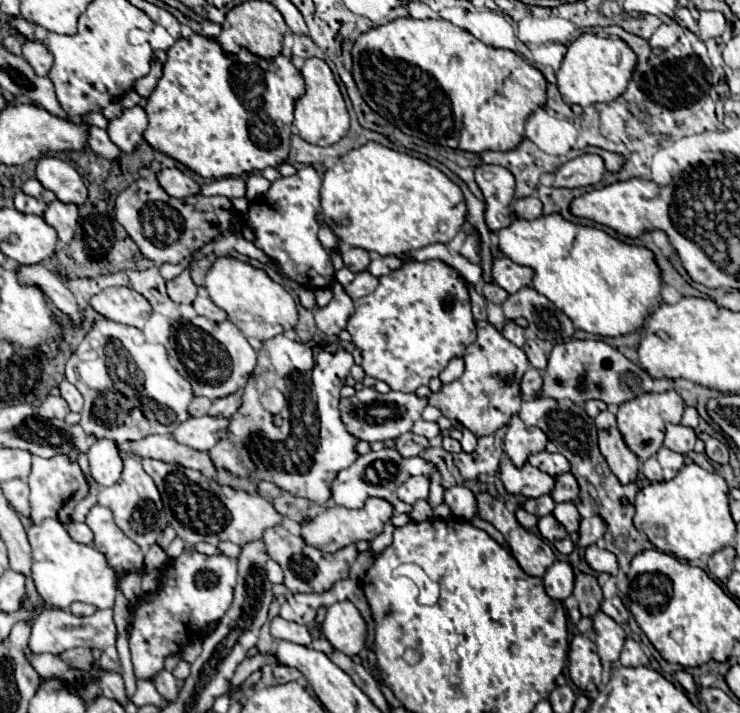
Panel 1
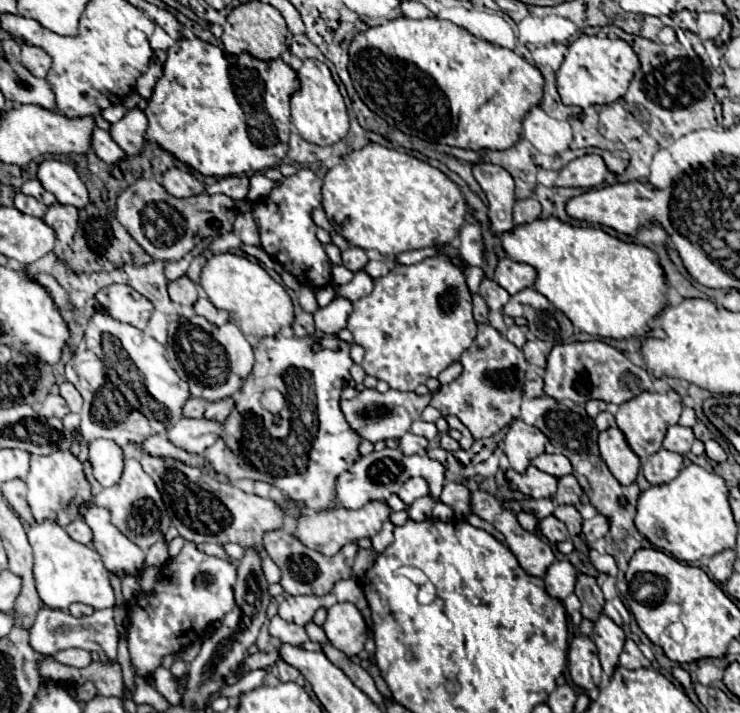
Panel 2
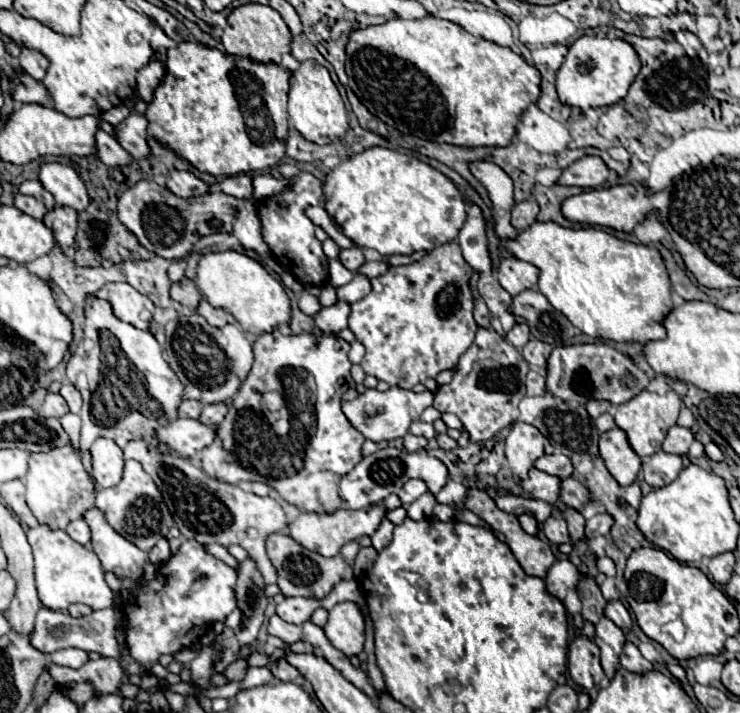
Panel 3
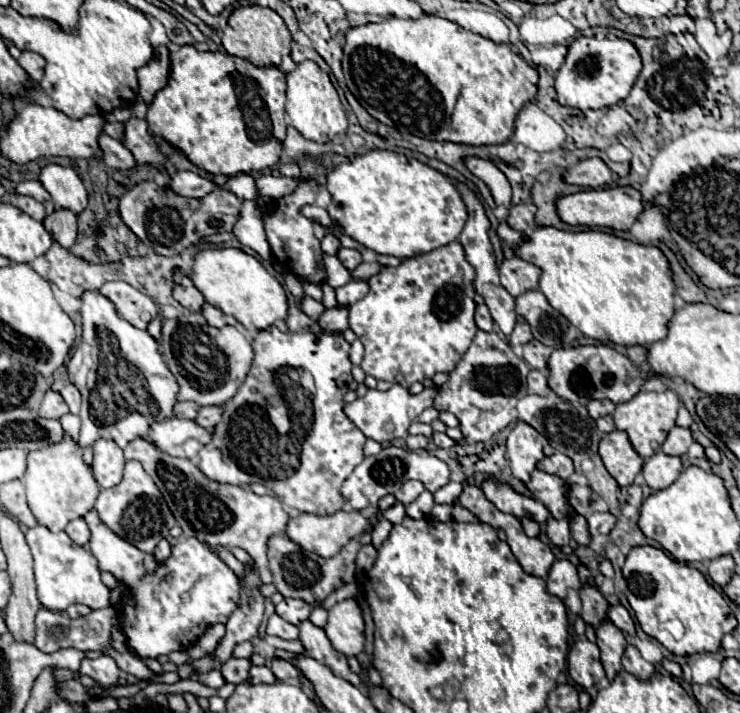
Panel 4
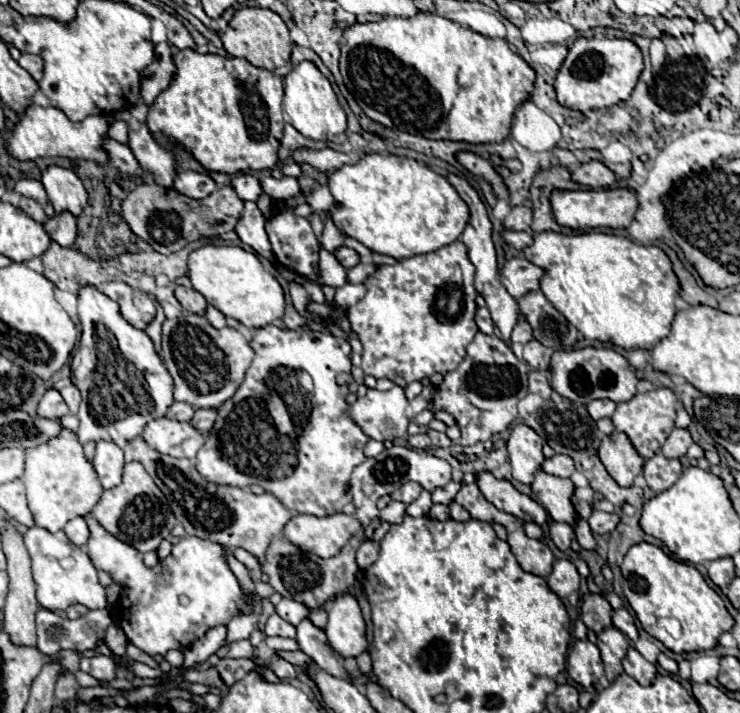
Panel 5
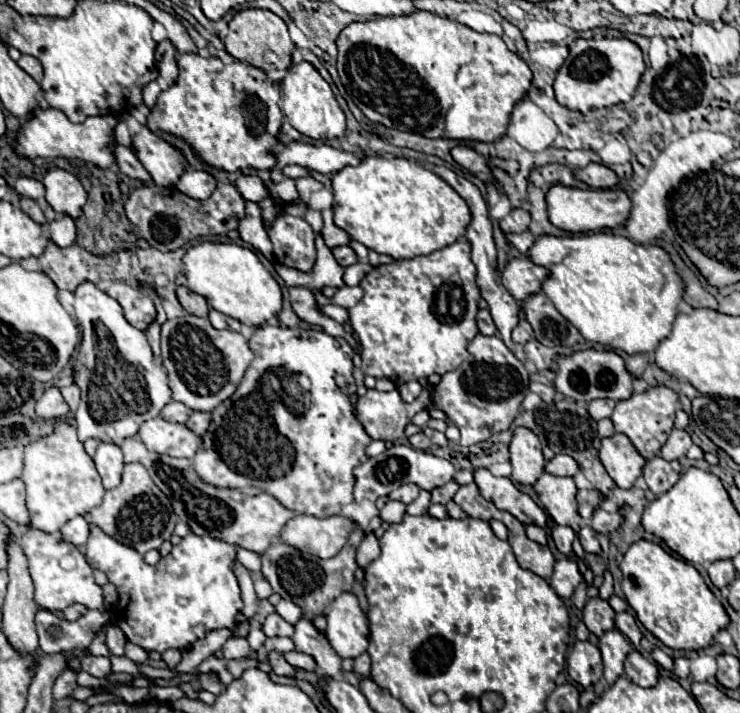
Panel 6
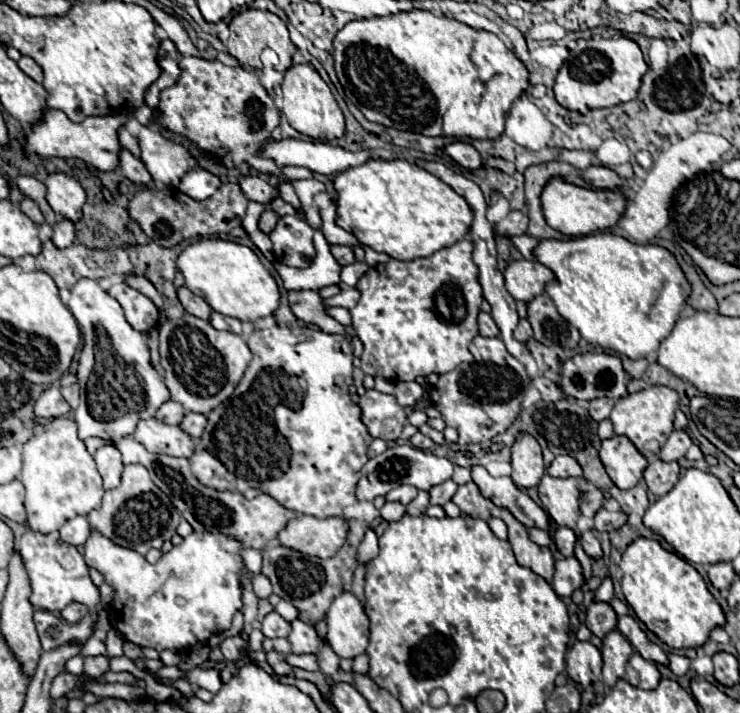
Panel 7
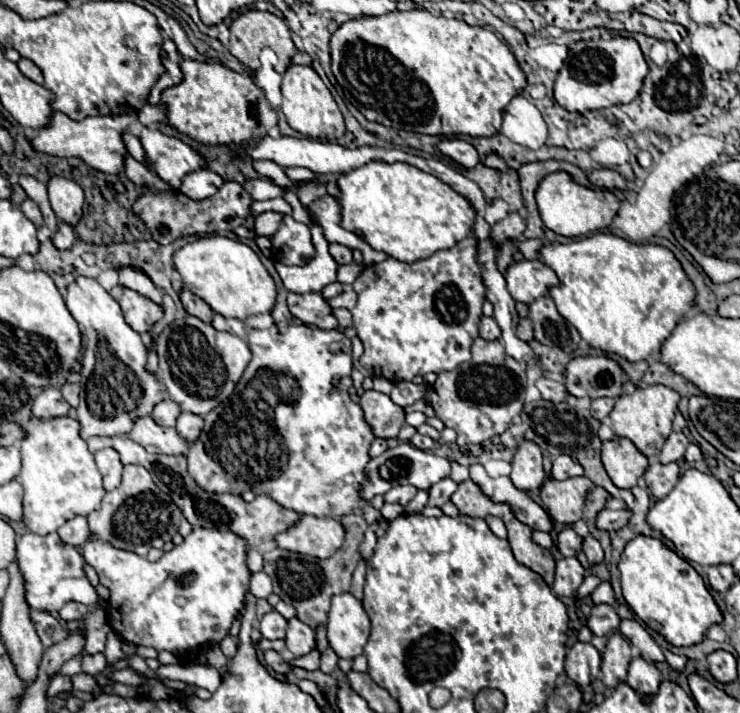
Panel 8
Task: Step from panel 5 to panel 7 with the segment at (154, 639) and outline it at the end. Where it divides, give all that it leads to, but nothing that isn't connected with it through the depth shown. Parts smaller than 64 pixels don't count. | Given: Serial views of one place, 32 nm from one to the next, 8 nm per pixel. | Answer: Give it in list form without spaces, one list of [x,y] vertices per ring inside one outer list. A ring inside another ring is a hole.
[[[92,530],[84,544],[84,558],[90,568],[104,574],[116,592],[110,610],[112,626],[116,626],[126,640],[162,652],[166,648],[188,648],[232,626],[234,614],[242,608],[240,574],[244,564],[240,550],[242,544],[228,536],[192,532],[152,566],[138,552],[120,548]],[[202,610],[210,610],[210,622],[202,620]]]

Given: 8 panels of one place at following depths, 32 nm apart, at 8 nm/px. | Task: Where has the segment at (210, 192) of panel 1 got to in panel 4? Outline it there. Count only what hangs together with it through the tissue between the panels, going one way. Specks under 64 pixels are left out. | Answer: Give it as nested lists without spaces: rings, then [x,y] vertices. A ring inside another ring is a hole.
[[[236,174],[236,176],[230,176],[226,180],[226,184],[222,186],[224,190],[236,194],[238,198],[242,200],[256,200],[256,184],[254,184],[254,178],[250,174]]]

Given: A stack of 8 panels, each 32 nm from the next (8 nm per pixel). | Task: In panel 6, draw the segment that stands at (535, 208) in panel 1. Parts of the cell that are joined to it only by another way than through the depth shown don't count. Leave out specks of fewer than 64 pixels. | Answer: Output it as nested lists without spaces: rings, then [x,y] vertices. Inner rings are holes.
[[[514,208],[506,218],[500,220],[502,232],[524,232],[530,224],[530,212],[524,208]]]

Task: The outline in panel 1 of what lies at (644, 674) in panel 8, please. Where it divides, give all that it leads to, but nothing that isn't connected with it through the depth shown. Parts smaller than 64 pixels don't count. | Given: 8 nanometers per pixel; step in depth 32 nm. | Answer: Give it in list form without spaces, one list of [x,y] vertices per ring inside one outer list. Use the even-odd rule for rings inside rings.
[[[626,638],[624,650],[620,654],[620,662],[622,662],[622,666],[648,666],[648,656],[644,654],[640,642]]]

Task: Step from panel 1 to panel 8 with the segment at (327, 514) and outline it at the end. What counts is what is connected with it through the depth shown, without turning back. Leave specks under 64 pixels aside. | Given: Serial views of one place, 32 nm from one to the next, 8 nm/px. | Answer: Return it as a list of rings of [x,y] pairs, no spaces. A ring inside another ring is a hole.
[[[302,516],[292,528],[276,536],[280,548],[314,558],[332,556],[344,542],[344,526],[338,518]]]

